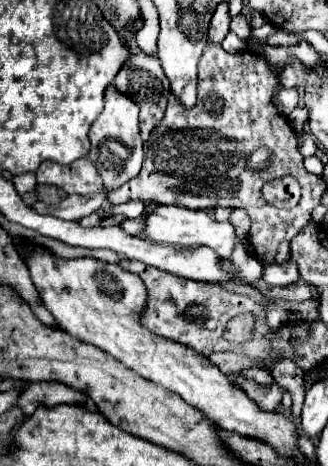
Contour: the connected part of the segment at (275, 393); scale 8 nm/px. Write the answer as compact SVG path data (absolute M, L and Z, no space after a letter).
M229 375L229 379L233 383L237 383L243 391L247 391L247 397L251 397L263 411L275 411L281 405L283 393L287 391L287 389L283 389L279 385L263 387L263 385L257 385L255 381L247 381L247 379L239 377L239 375Z

